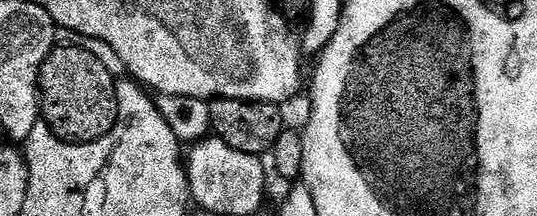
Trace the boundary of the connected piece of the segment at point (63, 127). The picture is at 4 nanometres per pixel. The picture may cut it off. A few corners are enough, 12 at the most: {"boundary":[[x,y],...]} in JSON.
{"boundary":[[82,44],[39,70],[41,117],[84,145],[119,119],[117,77]]}

